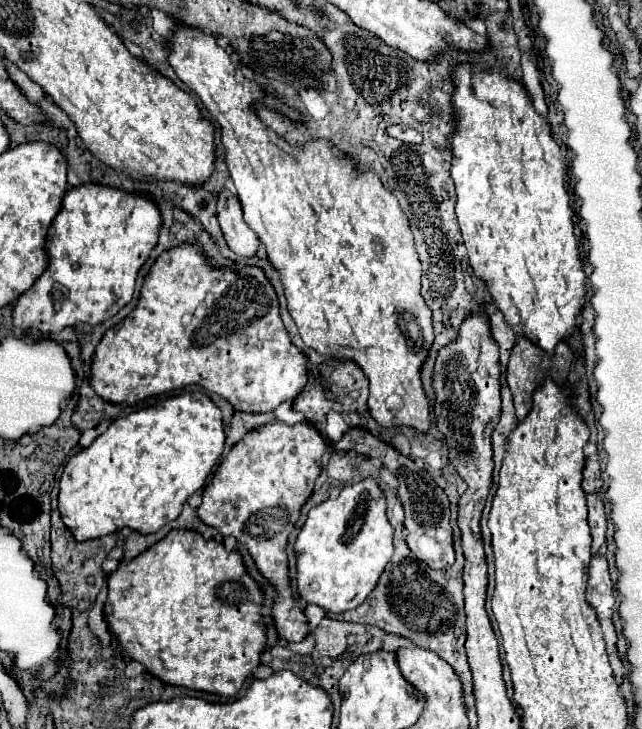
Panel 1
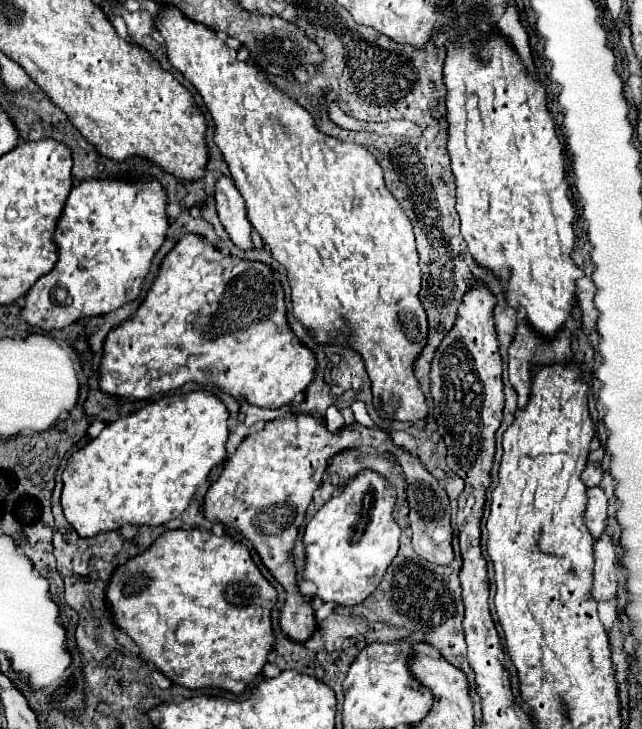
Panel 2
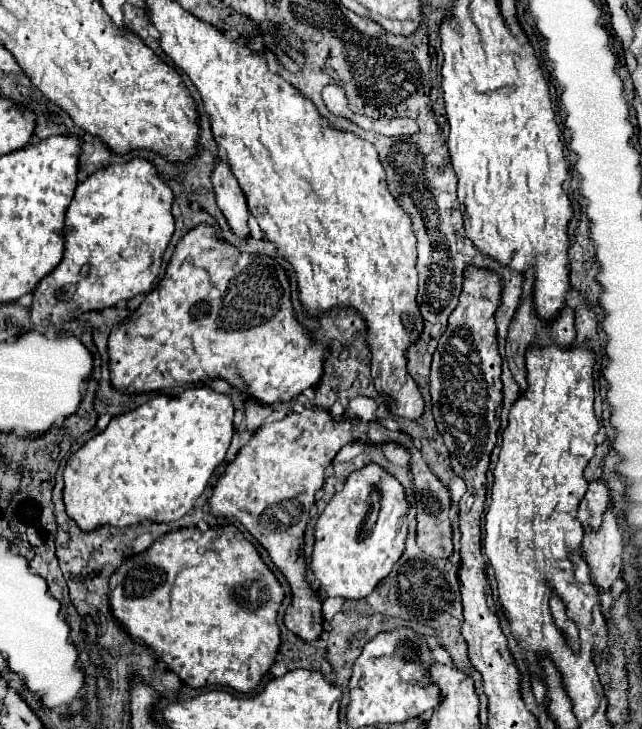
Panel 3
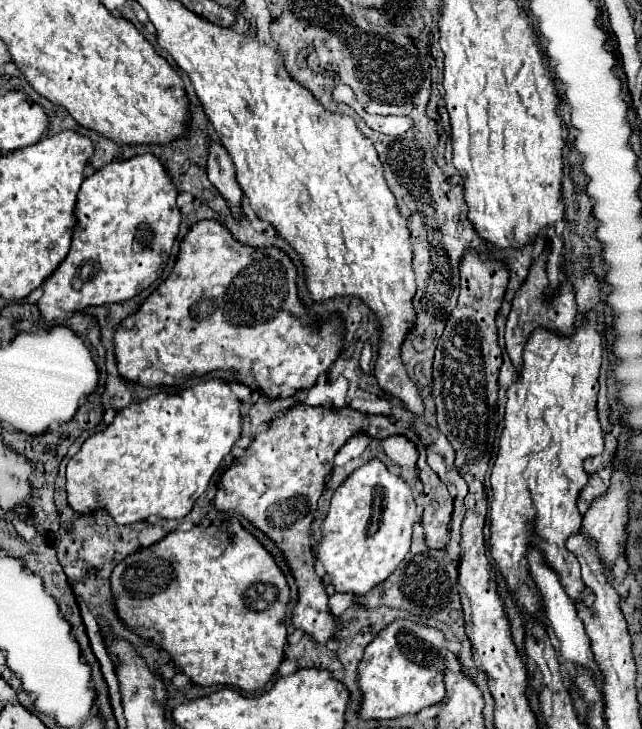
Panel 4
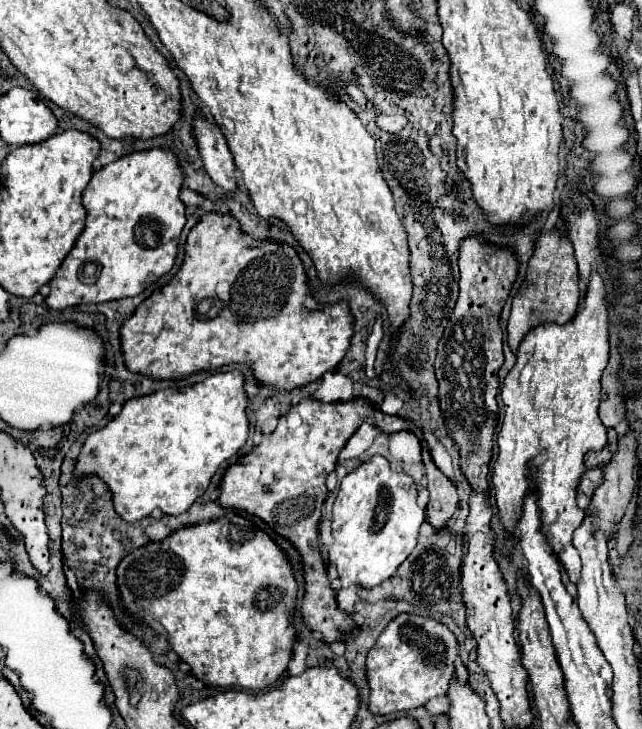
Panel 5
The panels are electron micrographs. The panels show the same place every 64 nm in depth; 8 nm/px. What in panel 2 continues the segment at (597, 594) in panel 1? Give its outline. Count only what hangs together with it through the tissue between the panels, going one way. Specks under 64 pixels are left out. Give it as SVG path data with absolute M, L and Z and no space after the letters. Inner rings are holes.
M610 526L602 532L600 538L594 538L594 586L592 596L594 600L608 600L614 596L618 588L616 568L618 568L618 554L616 542L610 532Z

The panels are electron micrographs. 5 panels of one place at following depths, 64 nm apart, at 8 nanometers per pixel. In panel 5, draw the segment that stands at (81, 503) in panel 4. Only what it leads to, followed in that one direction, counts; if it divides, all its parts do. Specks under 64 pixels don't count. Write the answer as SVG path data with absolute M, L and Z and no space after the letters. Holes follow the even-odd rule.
M232 370L232 372L218 372L218 374L212 374L212 376L208 376L206 380L202 380L202 382L198 382L198 384L192 384L192 386L186 386L186 388L182 388L182 390L166 388L166 390L158 390L158 392L152 392L152 394L146 394L146 396L140 396L140 398L130 398L130 400L124 404L124 408L120 410L120 414L116 414L104 428L92 432L92 434L86 438L86 442L84 442L84 446L82 446L82 452L80 452L80 456L78 456L78 462L76 462L76 476L82 476L82 474L96 474L96 476L100 476L100 478L108 484L108 488L112 490L112 500L114 500L116 512L118 512L124 520L128 520L128 522L136 522L136 520L142 520L142 518L150 516L154 508L160 508L164 514L174 514L174 516L186 512L186 510L192 506L192 502L194 502L198 496L202 496L202 494L206 492L206 488L208 488L212 476L216 474L218 466L220 466L226 458L234 456L234 454L246 444L246 440L248 440L250 420L248 420L248 394L244 392L244 382L246 382L246 376L244 376L240 370Z

